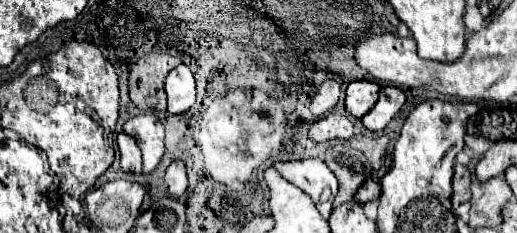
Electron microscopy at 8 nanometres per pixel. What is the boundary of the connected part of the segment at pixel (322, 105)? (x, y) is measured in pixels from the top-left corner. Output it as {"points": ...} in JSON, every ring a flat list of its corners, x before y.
{"points":[[324,81,320,87,318,87,318,93,312,97,312,103,310,103,310,111,320,117,324,113,328,113,336,103,338,103,338,97,340,97,340,85,336,81]]}

